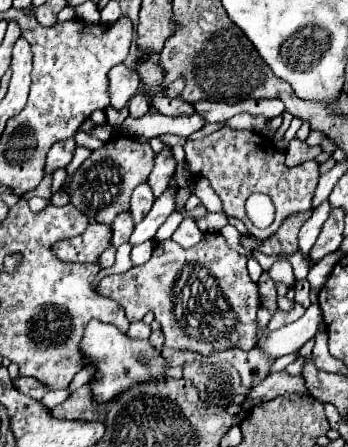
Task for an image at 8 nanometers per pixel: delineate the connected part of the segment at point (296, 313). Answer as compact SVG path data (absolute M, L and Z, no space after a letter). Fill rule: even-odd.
M298 304L294 306L292 312L282 312L282 310L278 310L278 312L272 316L272 320L270 320L270 330L278 330L278 328L282 328L282 326L286 326L286 324L292 324L292 322L298 320L302 314L304 314L304 308L298 306Z

